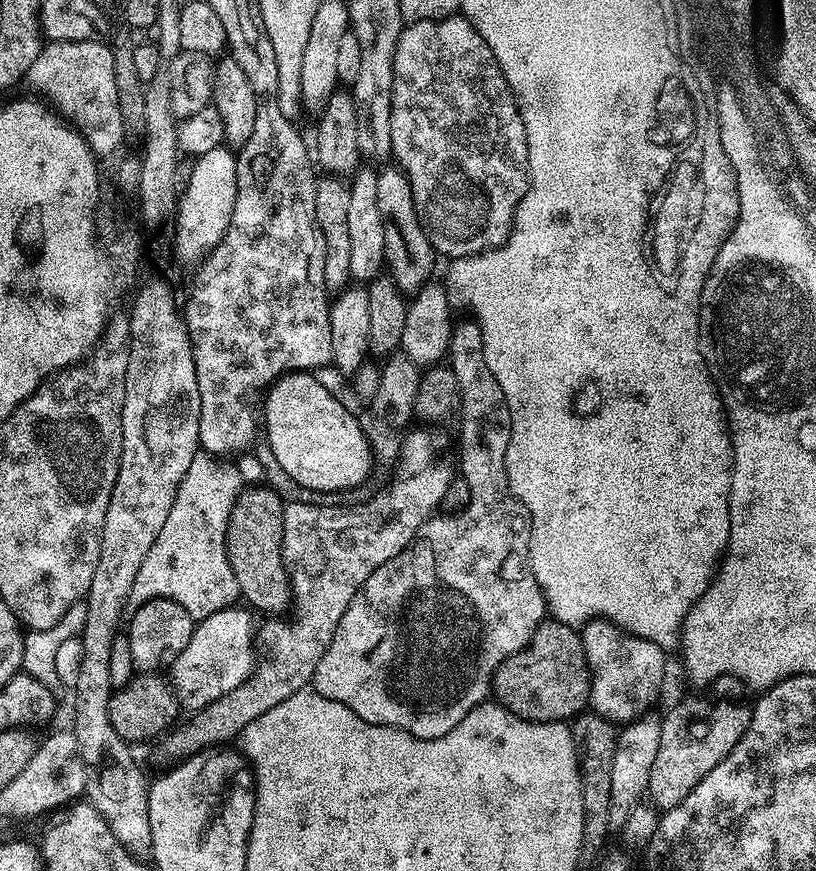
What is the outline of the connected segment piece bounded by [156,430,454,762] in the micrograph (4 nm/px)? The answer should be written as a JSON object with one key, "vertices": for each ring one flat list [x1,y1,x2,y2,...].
{"vertices":[[408,430,403,433,400,443,400,453,394,465,396,477,381,490,377,496,369,498,365,504,363,502,352,502,345,505,318,505,307,504,306,502,288,502,284,506,284,517,282,518,282,558,284,559,284,568,288,572,288,585,292,587,292,599,290,601,290,613,292,617,289,620,278,620,282,618,268,618,264,625,259,625,258,631,254,636,254,652,258,659,255,661,252,673,235,688,230,690,230,694,226,694,222,698,218,698,214,702,210,702,210,706,193,711,191,713,192,720,188,720,184,725,173,727,171,731,163,737,160,749,157,750,156,756,160,760,172,760,170,762,179,762,188,759,190,756,196,756,200,752,206,752,215,749,217,746,224,746,227,740,235,741,240,733,244,731,246,726,250,726,250,722,254,722,254,718,262,718,262,714,266,714,266,710,274,710,274,706,278,706,278,702,286,702,286,698,290,698,290,694,294,694,300,688,307,688,312,683,312,675,314,670,318,670,318,662,322,662,322,654,326,654,326,646,330,646,330,638,334,638,334,630,338,630,338,622,342,622,342,614,346,614,346,606,350,606,350,602,356,596,356,592,366,582,366,578,370,578,370,574,374,574,374,570,378,570,378,566,386,566,386,562,390,562,390,558,394,558,398,554,402,554,402,550,406,550,408,545,416,539,418,530,426,521,437,515,438,509,443,505,444,495,450,486,450,482,454,479,454,472,447,468,444,464,436,461,436,456,432,453,432,440,424,432,412,432]]}

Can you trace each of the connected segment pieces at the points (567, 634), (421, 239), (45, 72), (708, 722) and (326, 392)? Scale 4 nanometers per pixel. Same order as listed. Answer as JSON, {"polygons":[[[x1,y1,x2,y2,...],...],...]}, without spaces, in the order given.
{"polygons":[[[545,618,534,630,532,641,518,650,496,672,492,679,495,703,518,714,518,718,539,724,568,722,589,707,588,695,592,676,584,653,580,632,573,625]],[[384,166,376,172,378,182,378,211,382,213,382,235,386,242,384,264,387,275,392,277,400,293,415,294,433,279,432,267,438,261,432,243,426,238,414,210,414,198,410,194,408,179,399,167]],[[53,40,45,43,38,58,34,58,34,66,30,66,26,84,80,133,93,156,112,156,120,143,125,143,122,114,118,111,118,86,114,86,114,51,104,42]],[[684,700,676,704,660,720,658,755,650,770,647,799,657,809,678,806,742,738,752,717,751,707,740,704,711,704,708,700]],[[311,371,290,372,267,389,262,400,263,435,279,465,304,488,318,492,359,489,374,468,372,448,360,425,360,416,352,413,316,376,319,375]]]}

